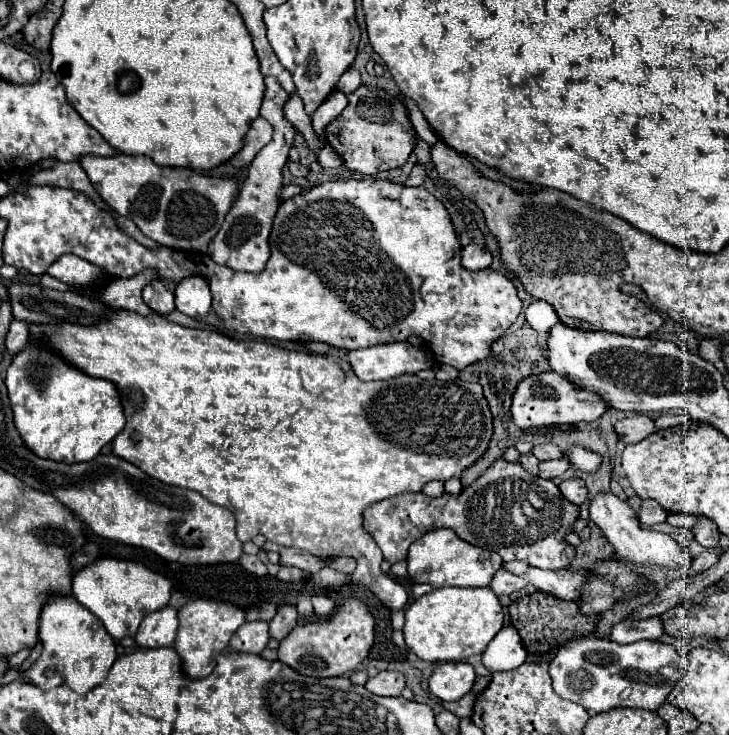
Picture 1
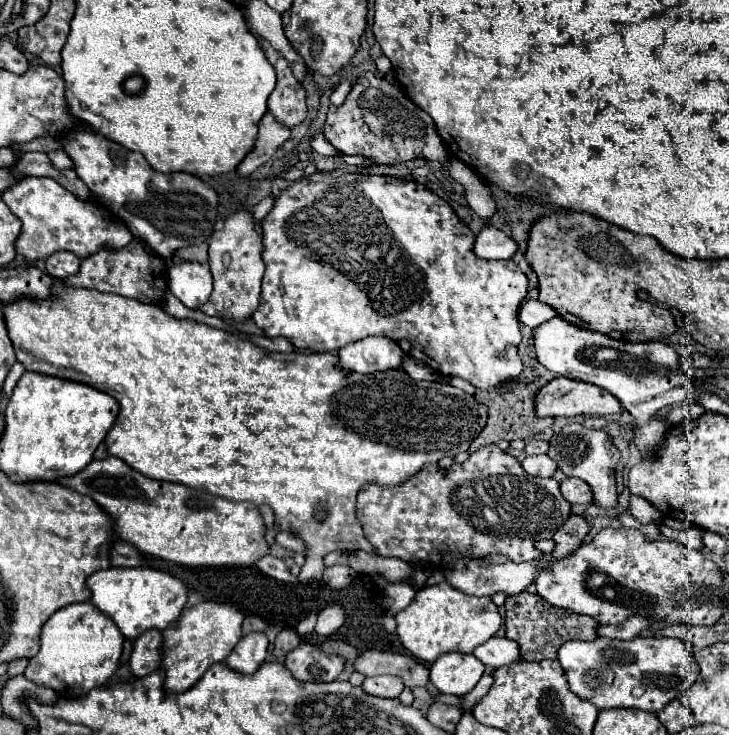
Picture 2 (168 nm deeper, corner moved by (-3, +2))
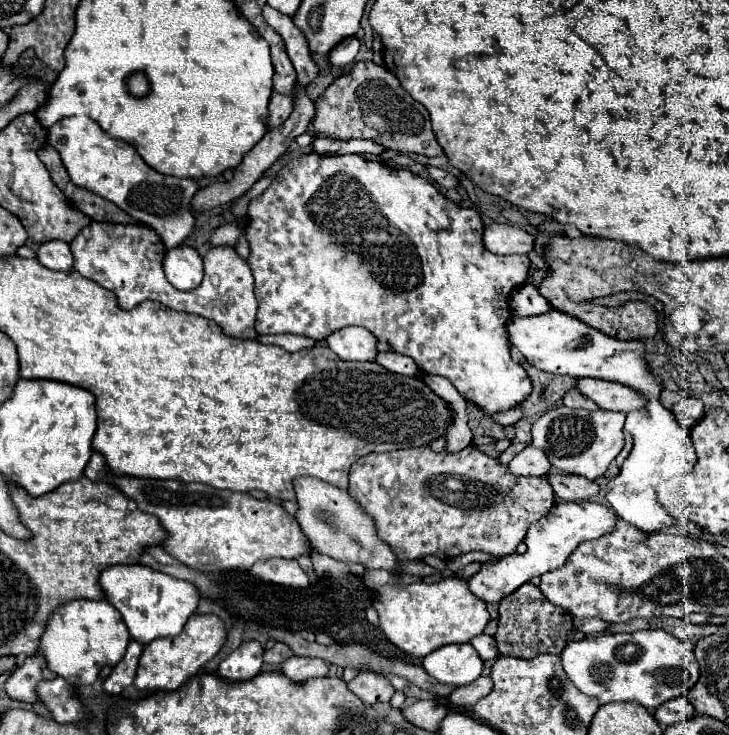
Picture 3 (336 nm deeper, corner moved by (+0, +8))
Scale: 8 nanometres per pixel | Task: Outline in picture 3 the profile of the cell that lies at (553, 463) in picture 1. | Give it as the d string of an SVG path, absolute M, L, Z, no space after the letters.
M529 445L521 453L517 453L507 467L513 475L519 475L519 477L539 477L549 473L551 463L541 449Z

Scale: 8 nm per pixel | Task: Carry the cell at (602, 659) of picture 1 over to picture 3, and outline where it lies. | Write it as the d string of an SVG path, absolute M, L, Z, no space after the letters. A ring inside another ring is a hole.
M661 629L637 631L629 635L603 633L597 637L571 641L565 645L561 661L565 673L577 689L585 695L597 697L599 703L635 701L649 711L673 697L685 695L699 679L699 663L695 661L693 647ZM629 643L635 645L635 655L631 659L619 657L617 651Z

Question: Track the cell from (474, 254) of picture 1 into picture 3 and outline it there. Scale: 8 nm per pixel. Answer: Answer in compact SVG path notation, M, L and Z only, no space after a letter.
M489 225L485 227L483 241L485 247L497 255L513 255L513 253L527 255L535 245L533 235L515 225Z

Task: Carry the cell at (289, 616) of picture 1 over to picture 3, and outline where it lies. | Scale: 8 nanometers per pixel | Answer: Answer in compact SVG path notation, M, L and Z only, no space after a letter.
M275 643L269 651L265 651L263 663L267 663L267 665L281 665L291 655L293 655L293 651L285 643Z

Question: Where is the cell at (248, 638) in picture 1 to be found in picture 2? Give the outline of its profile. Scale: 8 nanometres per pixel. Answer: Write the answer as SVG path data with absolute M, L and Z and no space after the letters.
M254 631L238 641L238 645L232 649L232 653L224 663L228 663L234 671L254 673L254 669L258 669L260 663L266 659L266 653L268 653L268 637L264 633Z

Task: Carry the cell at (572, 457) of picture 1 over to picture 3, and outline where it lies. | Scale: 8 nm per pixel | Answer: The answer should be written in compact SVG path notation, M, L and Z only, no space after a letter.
M563 405L553 407L531 425L533 447L543 449L551 465L561 469L563 473L575 473L587 479L597 479L607 471L609 463L623 449L625 417L627 415L623 411L585 411L567 409Z

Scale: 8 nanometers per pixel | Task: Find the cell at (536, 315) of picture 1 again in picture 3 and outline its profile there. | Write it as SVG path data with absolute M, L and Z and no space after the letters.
M523 283L523 285L511 295L511 309L513 309L513 315L529 317L529 315L547 313L551 307L549 307L547 299L537 291L535 285Z

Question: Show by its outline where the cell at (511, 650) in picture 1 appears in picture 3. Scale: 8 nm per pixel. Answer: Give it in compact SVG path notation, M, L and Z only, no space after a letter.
M477 635L471 641L471 645L477 649L477 653L481 655L483 661L493 661L497 657L497 653L499 653L497 643L495 643L495 639L491 635Z

